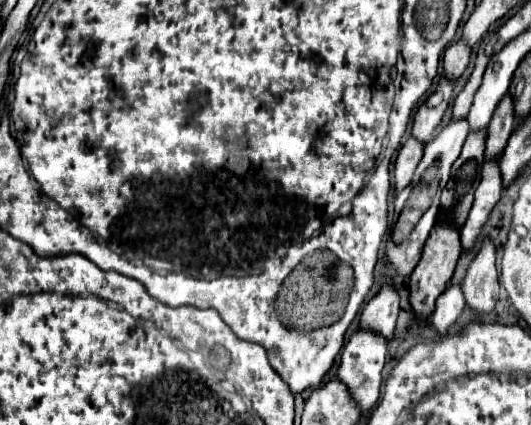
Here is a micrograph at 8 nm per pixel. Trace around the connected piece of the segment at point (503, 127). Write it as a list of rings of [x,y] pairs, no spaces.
[[[505,94],[505,98],[499,102],[499,106],[493,112],[493,118],[487,128],[487,150],[485,158],[497,158],[503,154],[505,142],[515,126],[515,112],[513,112],[513,98],[511,94]]]

